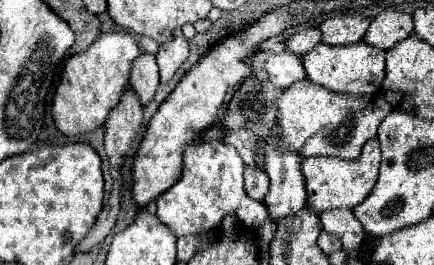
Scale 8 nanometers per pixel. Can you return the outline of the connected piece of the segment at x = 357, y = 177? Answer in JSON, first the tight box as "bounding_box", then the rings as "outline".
{"bounding_box":[301,140,381,214],"outline":[[[369,140],[363,146],[363,152],[357,160],[341,160],[337,156],[315,156],[305,158],[301,164],[301,172],[307,180],[307,204],[313,212],[321,214],[329,208],[355,208],[365,200],[365,196],[373,190],[379,176],[379,162],[381,162],[381,150],[379,140]]]}

